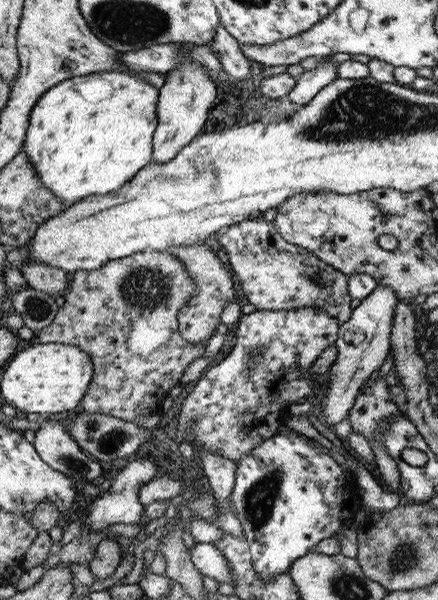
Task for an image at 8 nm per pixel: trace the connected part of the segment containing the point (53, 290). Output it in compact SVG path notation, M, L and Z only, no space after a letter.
M27 261L20 266L20 274L30 289L45 292L49 296L65 295L69 288L69 274L39 261Z

